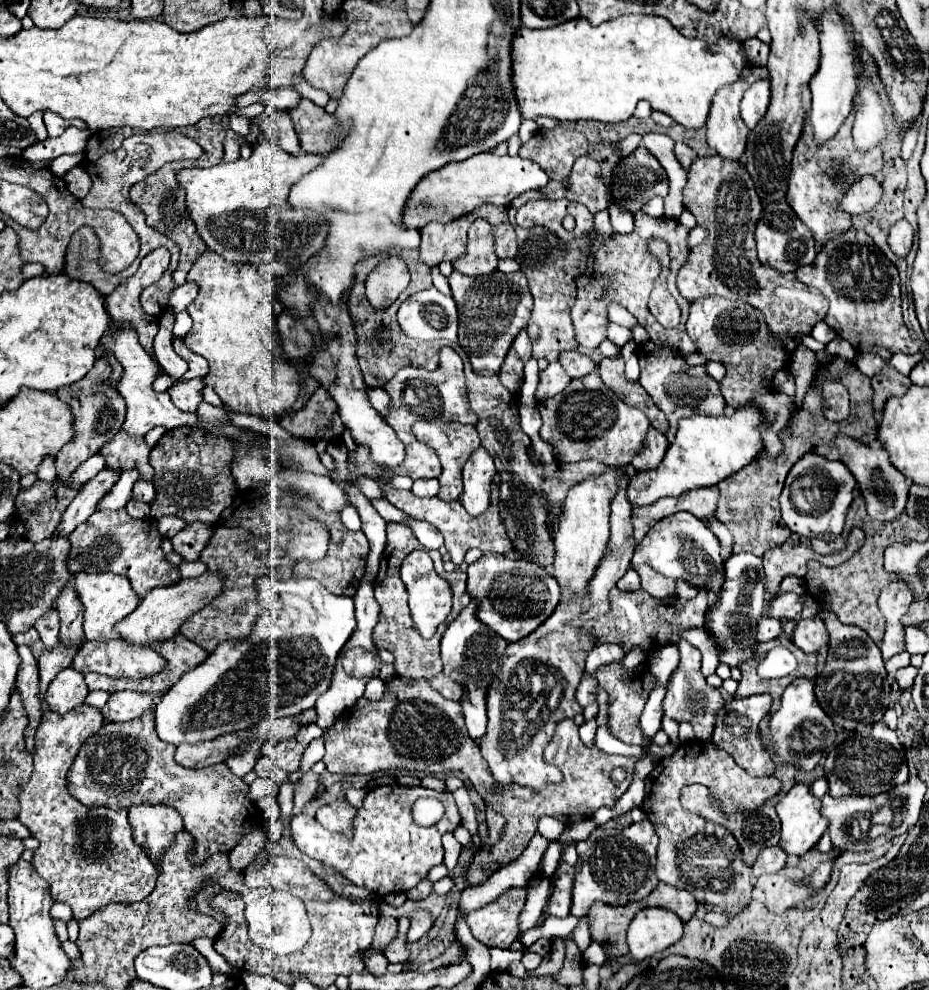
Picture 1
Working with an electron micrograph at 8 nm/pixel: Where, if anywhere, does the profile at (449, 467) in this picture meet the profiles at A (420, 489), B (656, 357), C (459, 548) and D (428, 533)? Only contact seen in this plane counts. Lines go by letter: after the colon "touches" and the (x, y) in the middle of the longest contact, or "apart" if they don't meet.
A: touches (439, 486)
B: apart
C: touches (445, 500)
D: apart

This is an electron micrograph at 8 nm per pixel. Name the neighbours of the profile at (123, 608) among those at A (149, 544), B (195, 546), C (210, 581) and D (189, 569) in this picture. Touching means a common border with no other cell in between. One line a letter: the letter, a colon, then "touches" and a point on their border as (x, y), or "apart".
A: touches (115, 573)
B: apart
C: touches (124, 618)
D: apart

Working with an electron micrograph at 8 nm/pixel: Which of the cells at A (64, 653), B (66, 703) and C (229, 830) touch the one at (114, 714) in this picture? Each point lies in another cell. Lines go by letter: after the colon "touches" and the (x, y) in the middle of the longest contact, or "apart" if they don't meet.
A: apart
B: apart
C: touches (130, 719)

